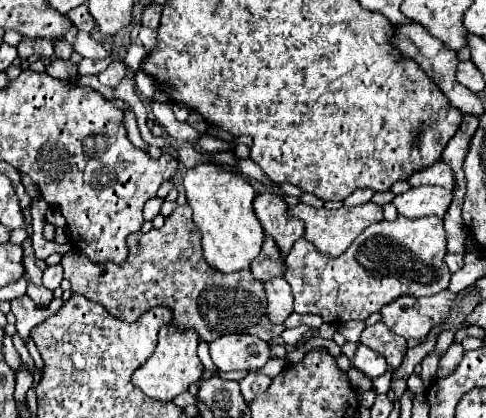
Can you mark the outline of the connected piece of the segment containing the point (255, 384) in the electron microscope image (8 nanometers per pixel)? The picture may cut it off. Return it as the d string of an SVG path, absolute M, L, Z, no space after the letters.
M248 373L242 381L240 381L240 391L246 399L254 399L256 395L264 393L268 389L268 385L272 383L272 379L268 375L262 373Z

